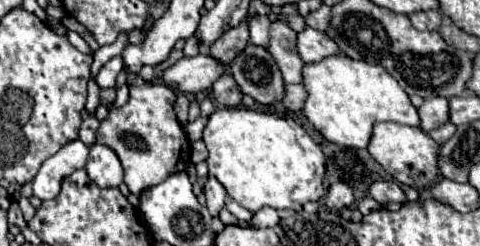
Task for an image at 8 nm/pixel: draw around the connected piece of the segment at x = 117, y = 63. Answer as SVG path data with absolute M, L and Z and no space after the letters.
M112 57L112 59L100 69L100 73L96 75L98 87L102 87L102 89L112 89L114 83L116 83L116 75L120 73L120 69L122 69L122 59L120 59L120 57Z

